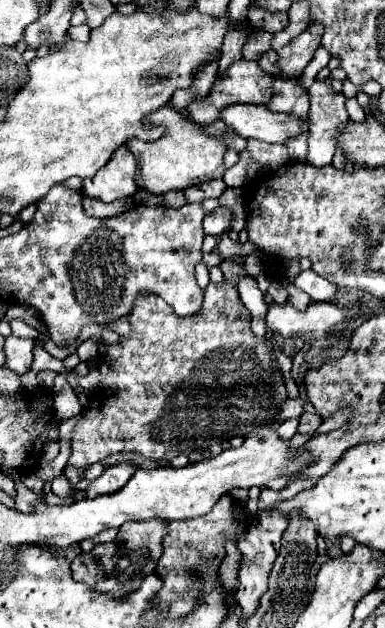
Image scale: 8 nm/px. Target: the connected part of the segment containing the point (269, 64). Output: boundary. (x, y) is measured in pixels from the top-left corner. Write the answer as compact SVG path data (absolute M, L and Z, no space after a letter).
M274 50L264 52L264 54L258 58L258 66L260 66L266 74L276 76L276 74L278 74L278 70L276 70L276 52L274 52Z

